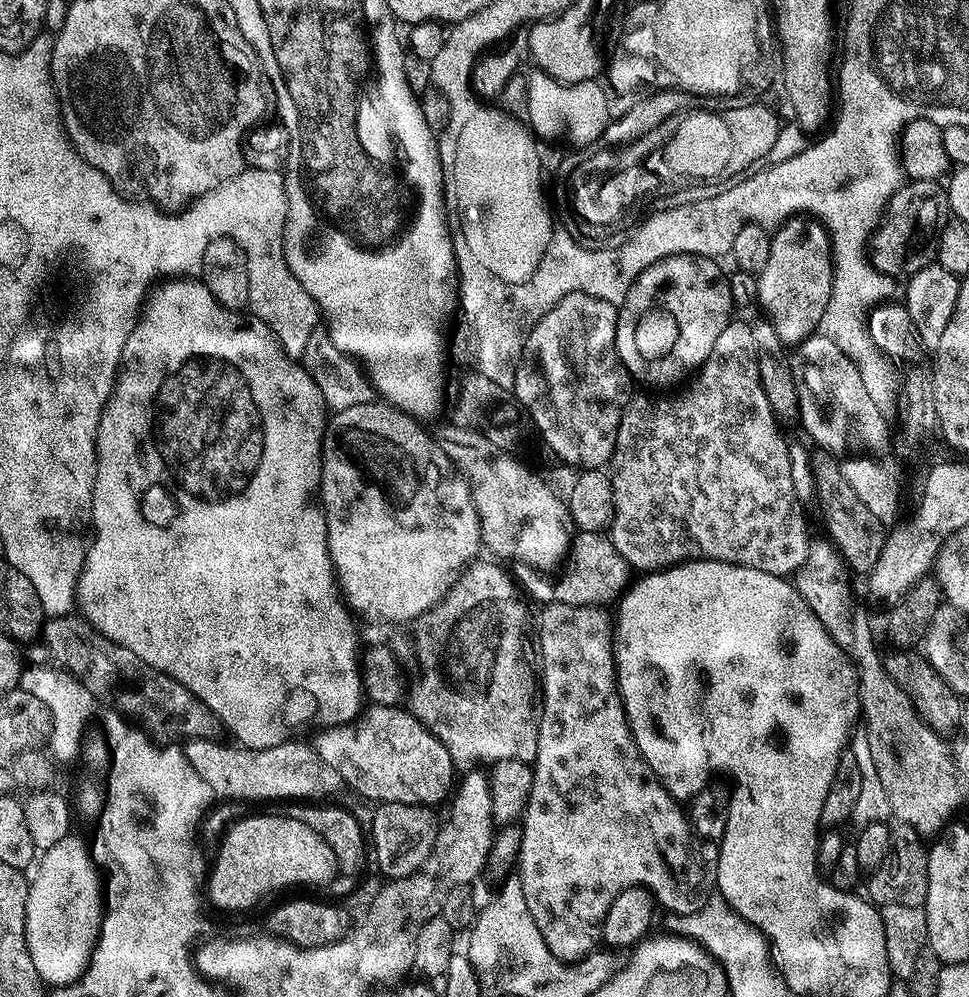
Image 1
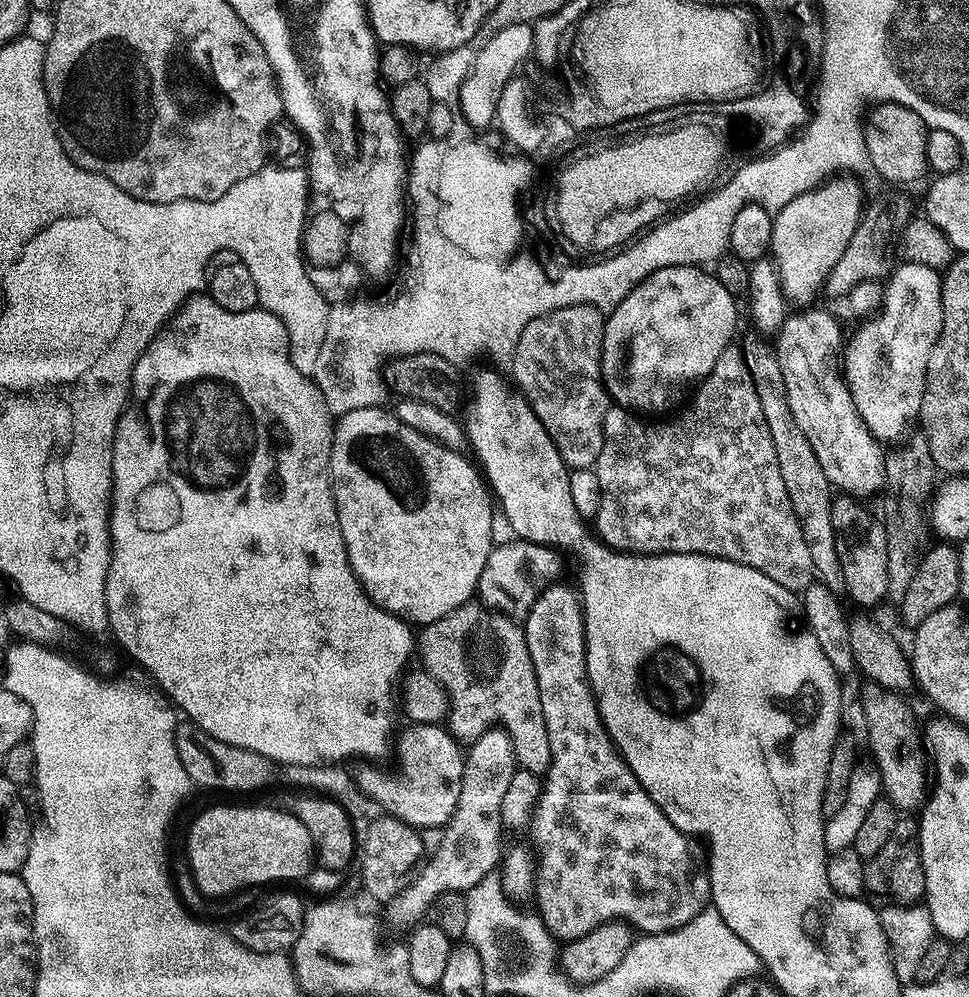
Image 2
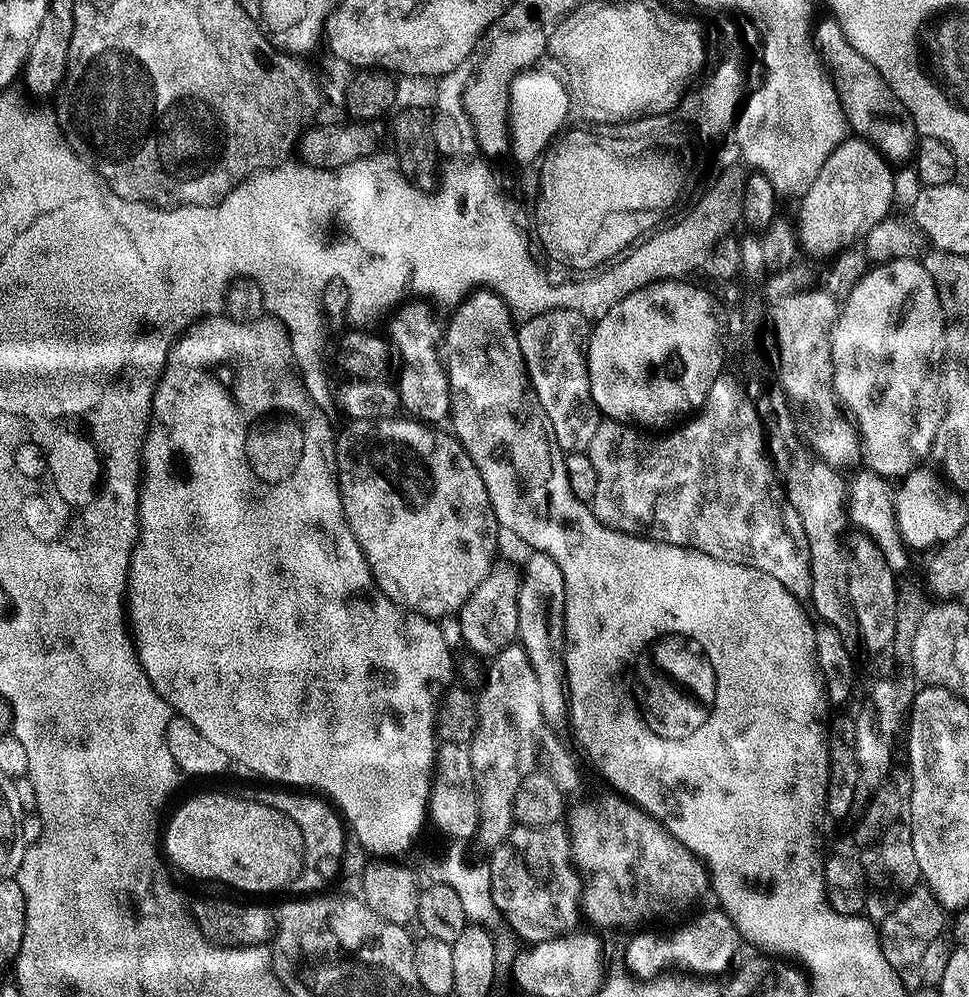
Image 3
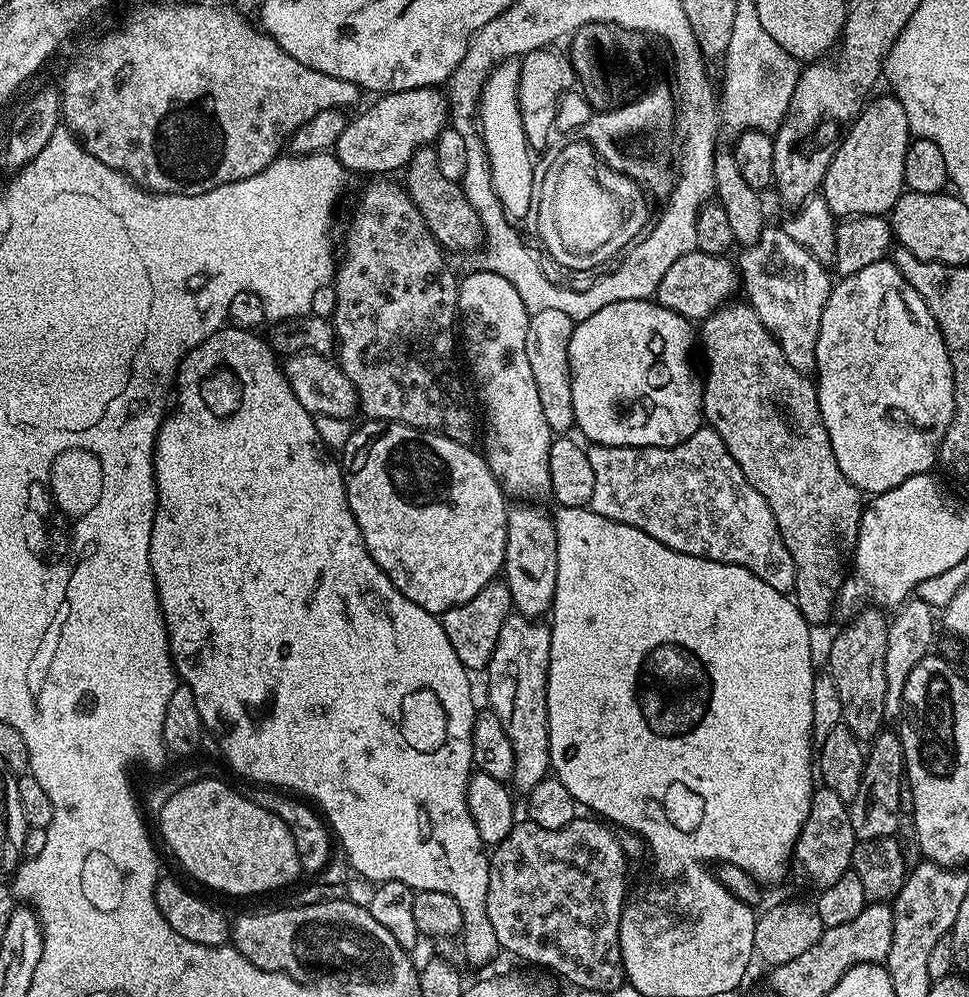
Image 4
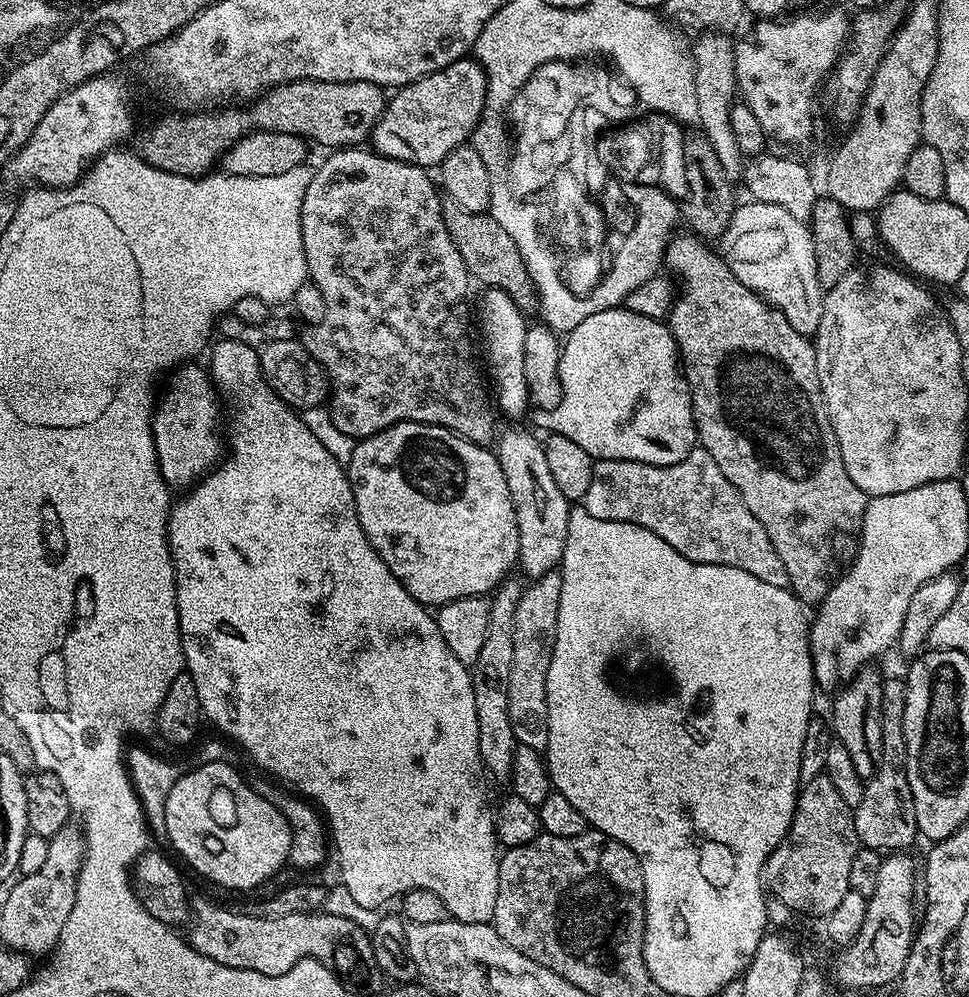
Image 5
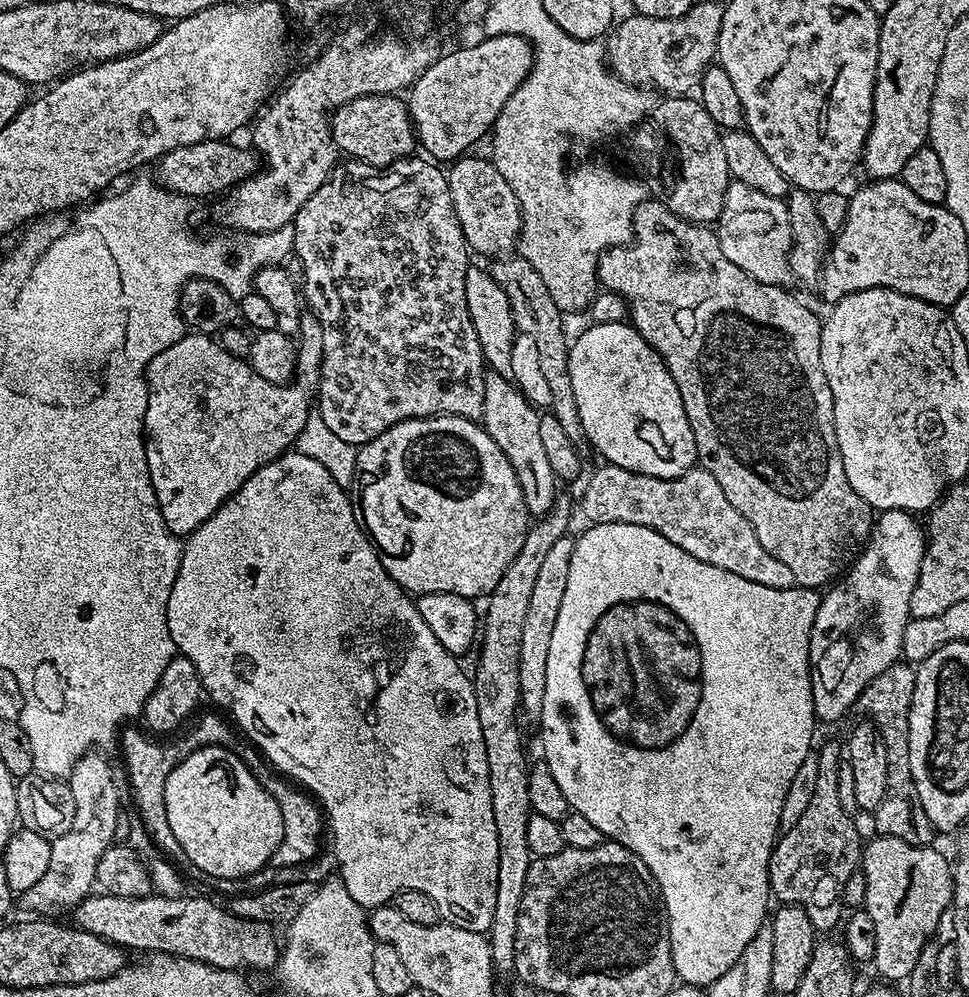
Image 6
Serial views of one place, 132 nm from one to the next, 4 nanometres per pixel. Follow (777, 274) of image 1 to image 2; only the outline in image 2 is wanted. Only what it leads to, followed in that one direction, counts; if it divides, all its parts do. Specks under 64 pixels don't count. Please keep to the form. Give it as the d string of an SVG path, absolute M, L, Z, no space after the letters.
M833 175L831 178L819 184L817 188L811 188L808 192L798 194L794 202L786 202L780 212L775 213L772 222L772 246L771 255L780 270L781 286L784 295L796 306L808 306L816 295L820 296L824 282L830 270L838 263L838 258L846 251L846 246L850 243L850 238L854 235L854 230L858 229L861 216L866 207L864 192L860 189L860 184L852 176Z

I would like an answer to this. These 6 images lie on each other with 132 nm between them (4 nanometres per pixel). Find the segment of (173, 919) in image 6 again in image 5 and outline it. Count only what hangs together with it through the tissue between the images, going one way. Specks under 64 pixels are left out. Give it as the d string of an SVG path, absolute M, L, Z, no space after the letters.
M200 900L194 904L194 922L195 918L196 925L190 935L192 948L206 958L214 958L214 962L222 962L222 966L277 976L286 974L286 970L298 961L309 959L328 965L349 981L360 980L368 972L360 956L371 957L371 935L350 918L335 916L326 910L285 916L251 916L242 910L231 912L228 908L215 908Z

